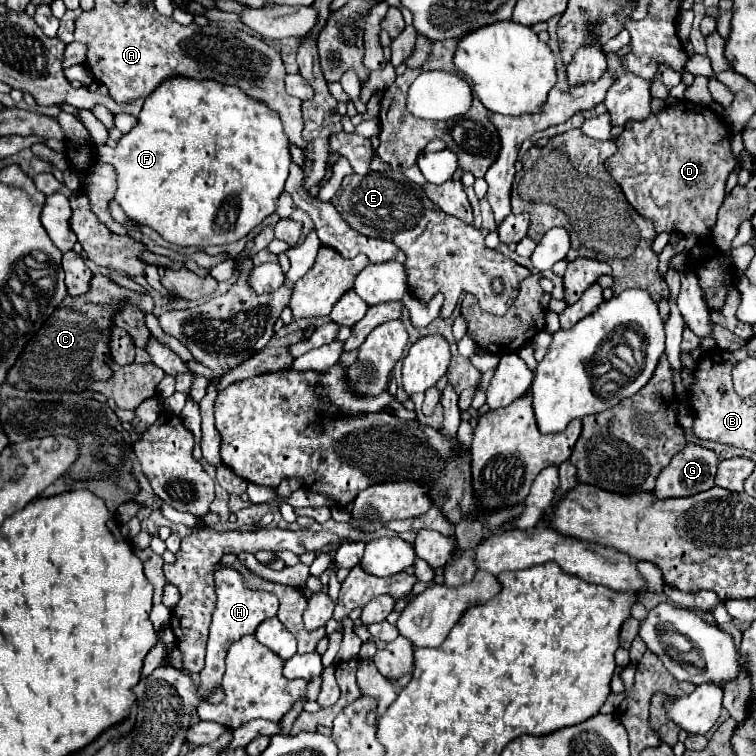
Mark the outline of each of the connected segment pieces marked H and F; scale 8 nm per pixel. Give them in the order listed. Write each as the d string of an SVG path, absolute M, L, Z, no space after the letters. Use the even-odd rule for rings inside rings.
M223 568L215 572L215 594L217 594L217 604L213 610L213 620L211 620L211 628L209 628L209 640L207 640L207 656L205 656L205 668L201 670L201 682L197 686L197 694L201 698L209 698L209 694L215 692L215 688L219 686L223 672L225 672L225 654L229 650L229 646L247 636L247 634L255 634L257 626L267 620L273 618L277 614L277 596L263 592L263 590L247 590L243 586L243 578L241 574L237 574L231 568Z
M171 78L169 82L163 82L153 94L145 98L143 110L137 116L137 120L139 122L135 124L135 128L123 134L115 148L95 146L97 162L111 164L115 168L115 174L117 174L115 200L121 204L121 208L133 222L141 226L149 226L151 230L159 232L169 244L207 248L207 246L221 246L221 244L231 244L241 240L255 226L259 226L267 216L275 212L275 202L283 192L285 180L289 176L289 164L291 164L289 140L285 138L285 132L277 114L273 114L271 110L265 110L265 106L261 106L259 102L253 102L253 98L249 98L247 94L241 94L241 90L233 90L233 86L217 86L217 82L189 82L189 78Z

